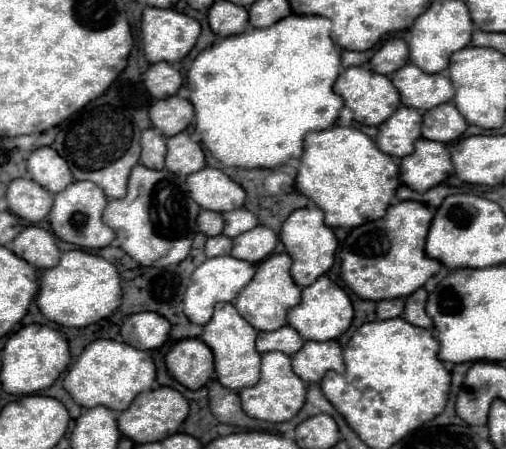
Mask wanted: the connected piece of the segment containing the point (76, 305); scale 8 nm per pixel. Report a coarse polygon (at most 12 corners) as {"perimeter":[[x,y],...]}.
{"perimeter":[[67,250],[41,276],[37,306],[83,328],[121,304],[105,258]]}

